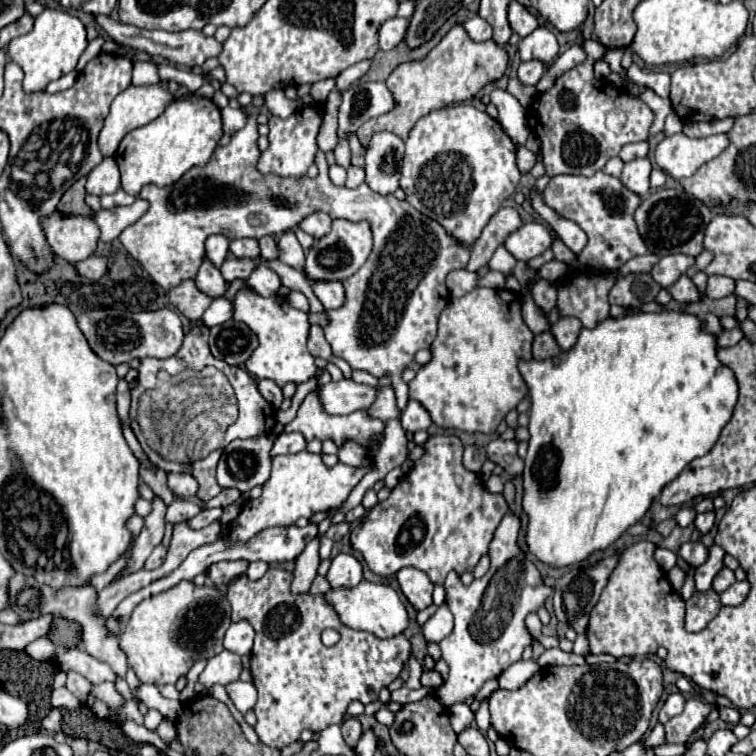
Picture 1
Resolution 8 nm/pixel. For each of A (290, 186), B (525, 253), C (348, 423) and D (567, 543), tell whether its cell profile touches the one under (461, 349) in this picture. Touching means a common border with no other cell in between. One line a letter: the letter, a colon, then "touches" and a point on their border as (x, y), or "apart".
A: touches (437, 323)
B: apart
C: apart
D: touches (521, 376)

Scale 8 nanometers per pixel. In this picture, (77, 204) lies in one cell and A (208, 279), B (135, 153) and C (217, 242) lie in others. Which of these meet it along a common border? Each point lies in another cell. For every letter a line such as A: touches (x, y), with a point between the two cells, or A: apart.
A: apart
B: apart
C: apart

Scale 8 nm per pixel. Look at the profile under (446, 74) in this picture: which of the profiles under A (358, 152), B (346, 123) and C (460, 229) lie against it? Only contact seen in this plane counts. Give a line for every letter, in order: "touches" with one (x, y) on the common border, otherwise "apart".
A: touches (360, 141)
B: touches (381, 114)
C: touches (431, 112)

